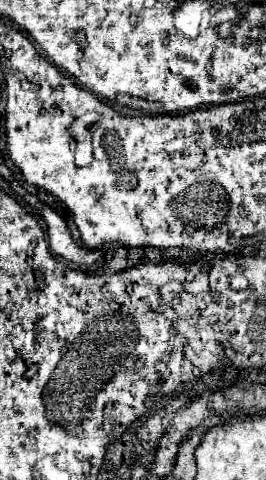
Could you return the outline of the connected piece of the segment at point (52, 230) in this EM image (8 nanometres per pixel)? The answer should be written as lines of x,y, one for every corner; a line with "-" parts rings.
42,207
40,209
40,217
46,221
48,225
48,241
50,241
50,249
60,255
62,259
66,259
68,263
74,263
78,267
88,267
92,265
94,261
98,261
102,257
100,251
86,251
82,247
78,247
68,229
66,229
66,223
64,219
52,211
50,207

